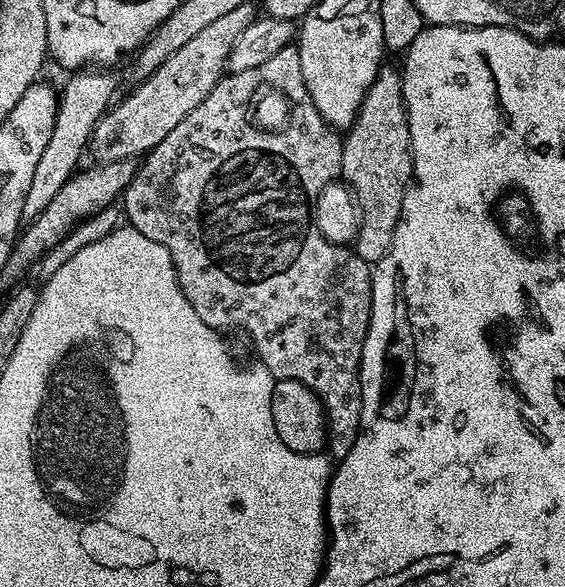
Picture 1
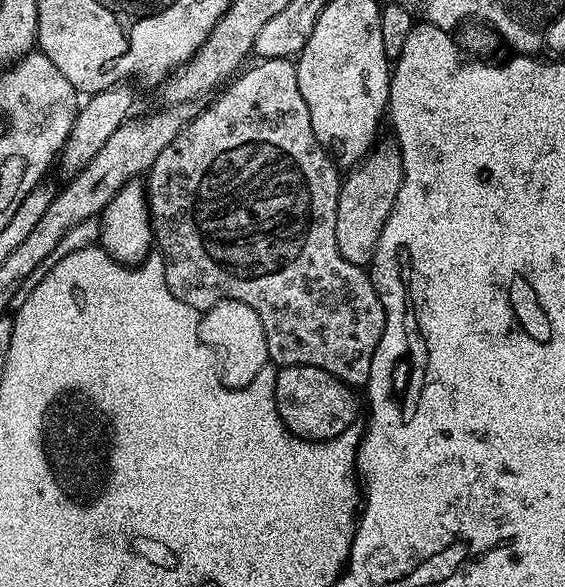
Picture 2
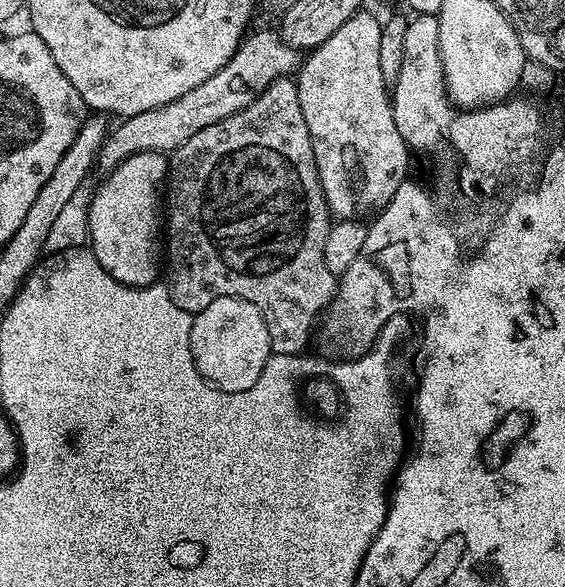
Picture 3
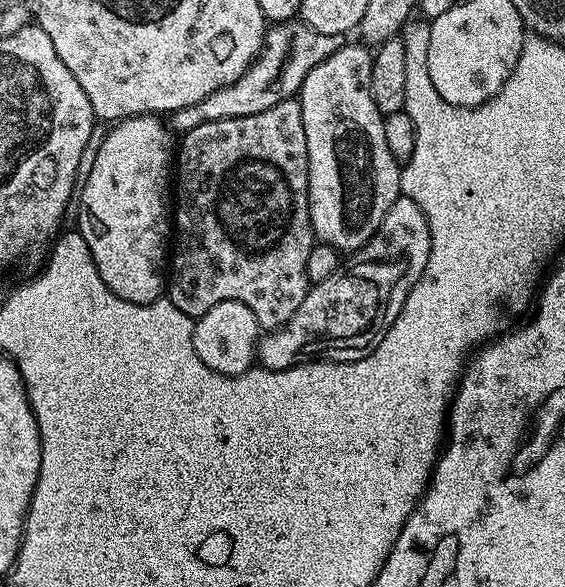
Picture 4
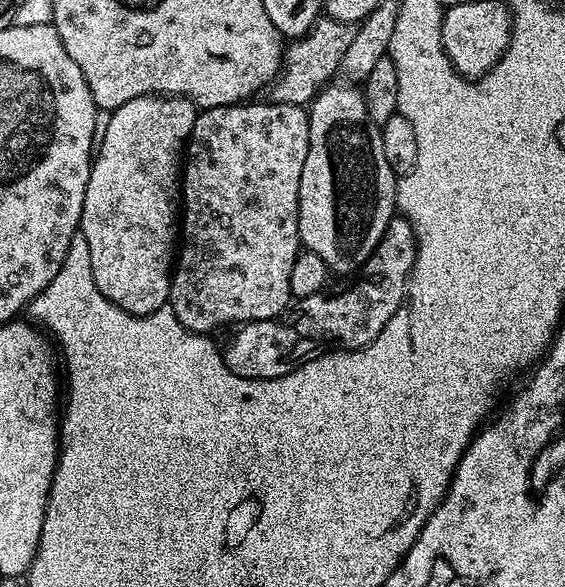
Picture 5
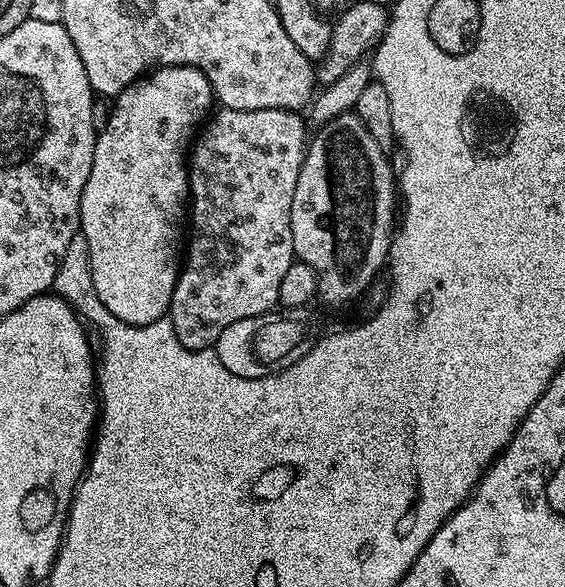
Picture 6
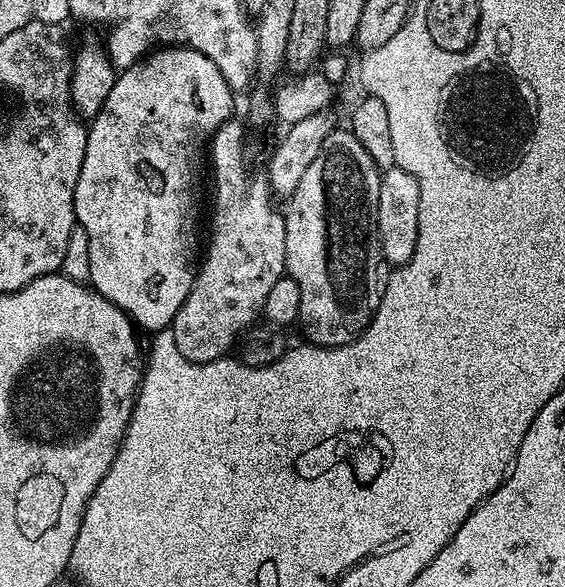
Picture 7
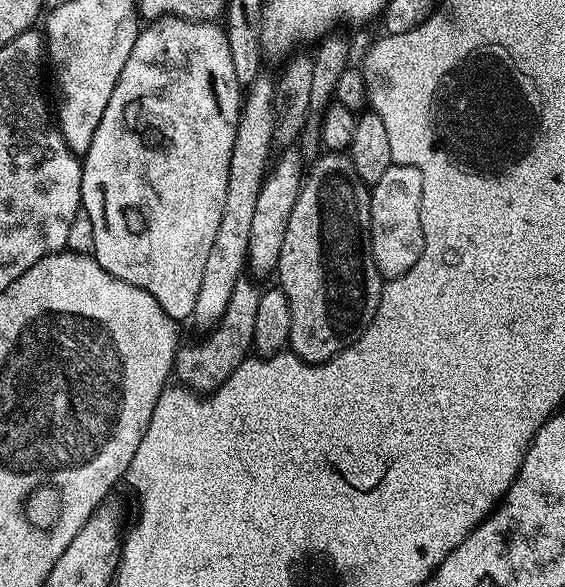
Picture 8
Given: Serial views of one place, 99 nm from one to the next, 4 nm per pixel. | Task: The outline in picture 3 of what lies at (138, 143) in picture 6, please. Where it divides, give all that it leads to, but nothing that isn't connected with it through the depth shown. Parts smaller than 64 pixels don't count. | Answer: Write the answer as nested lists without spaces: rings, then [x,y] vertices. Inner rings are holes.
[[[163,152],[134,154],[107,173],[92,193],[88,211],[90,251],[110,278],[131,288],[157,283],[156,271],[162,268],[162,185],[168,179],[168,161]]]

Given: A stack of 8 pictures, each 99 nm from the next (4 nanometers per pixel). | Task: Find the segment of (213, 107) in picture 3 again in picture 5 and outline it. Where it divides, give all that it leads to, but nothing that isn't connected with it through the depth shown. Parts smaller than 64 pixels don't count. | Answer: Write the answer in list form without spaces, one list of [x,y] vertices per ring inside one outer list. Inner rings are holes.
[[[321,18],[305,36],[293,39],[285,47],[280,75],[270,85],[271,103],[311,105],[312,99],[320,93],[322,88],[333,83],[334,77],[339,73],[342,57],[346,55],[350,42],[354,42],[356,29],[355,24]]]

